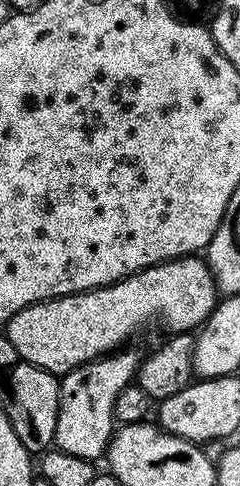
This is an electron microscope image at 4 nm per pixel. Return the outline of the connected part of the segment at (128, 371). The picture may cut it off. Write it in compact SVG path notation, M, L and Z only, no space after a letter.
M120 349L76 367L60 379L60 404L55 446L74 457L98 460L108 450L114 434L114 401L126 385L133 382L138 366L138 355Z

